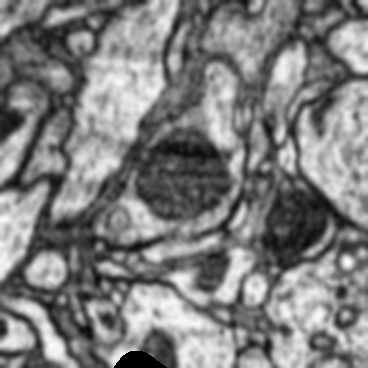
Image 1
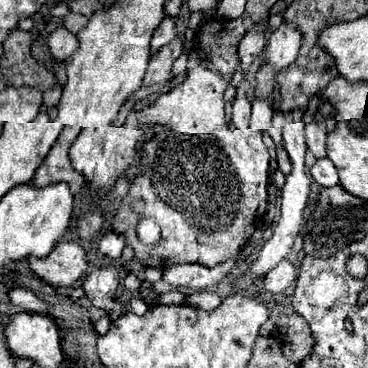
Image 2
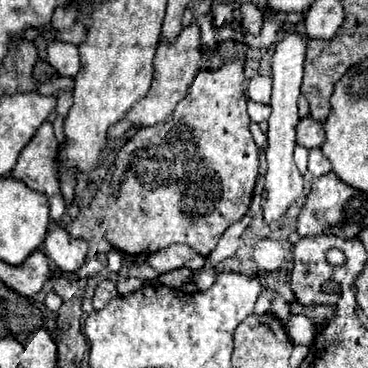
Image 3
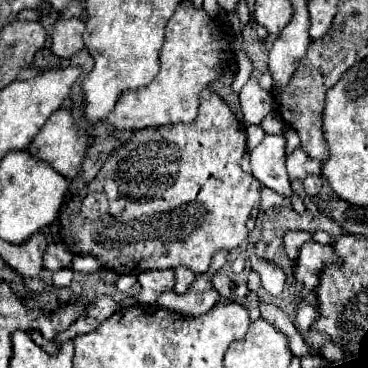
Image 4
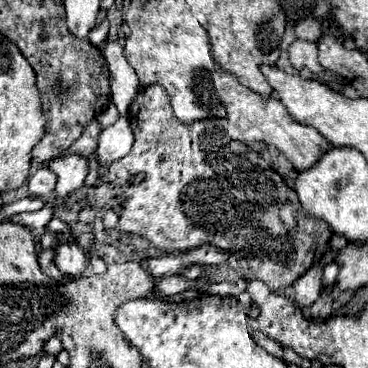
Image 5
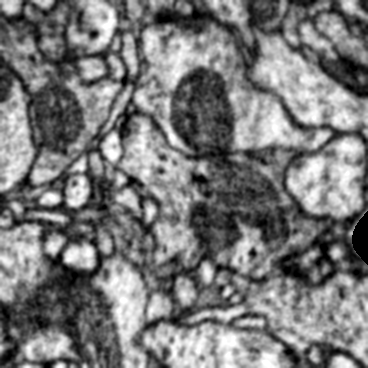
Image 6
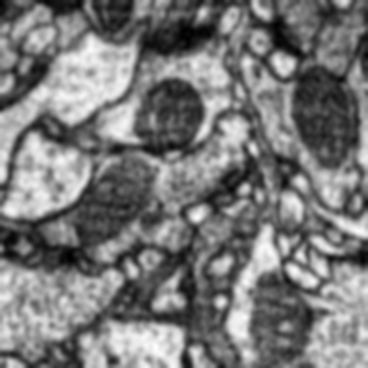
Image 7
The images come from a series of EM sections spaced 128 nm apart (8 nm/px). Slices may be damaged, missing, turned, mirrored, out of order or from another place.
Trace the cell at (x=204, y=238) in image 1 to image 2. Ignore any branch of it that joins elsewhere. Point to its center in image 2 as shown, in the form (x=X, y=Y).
(x=196, y=276)

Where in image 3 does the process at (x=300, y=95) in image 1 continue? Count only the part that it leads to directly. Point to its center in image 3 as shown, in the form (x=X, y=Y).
(x=310, y=134)

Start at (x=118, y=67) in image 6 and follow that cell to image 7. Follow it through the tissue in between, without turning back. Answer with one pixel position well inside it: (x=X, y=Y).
(x=261, y=42)

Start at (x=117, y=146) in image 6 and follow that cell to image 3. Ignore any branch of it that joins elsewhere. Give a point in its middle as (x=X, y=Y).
(x=283, y=183)

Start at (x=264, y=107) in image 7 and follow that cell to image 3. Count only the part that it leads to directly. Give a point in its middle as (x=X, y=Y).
(x=366, y=1)

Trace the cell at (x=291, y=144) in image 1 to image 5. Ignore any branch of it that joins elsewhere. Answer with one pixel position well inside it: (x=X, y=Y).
(x=42, y=182)

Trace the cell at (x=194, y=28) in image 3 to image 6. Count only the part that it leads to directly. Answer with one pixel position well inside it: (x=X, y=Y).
(x=192, y=80)

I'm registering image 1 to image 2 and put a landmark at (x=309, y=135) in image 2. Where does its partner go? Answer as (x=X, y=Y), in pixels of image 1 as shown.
(x=284, y=119)

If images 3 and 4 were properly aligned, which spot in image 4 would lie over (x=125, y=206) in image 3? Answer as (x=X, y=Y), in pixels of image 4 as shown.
(x=117, y=219)

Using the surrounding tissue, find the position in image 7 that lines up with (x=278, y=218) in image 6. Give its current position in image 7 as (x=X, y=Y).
(x=84, y=218)

